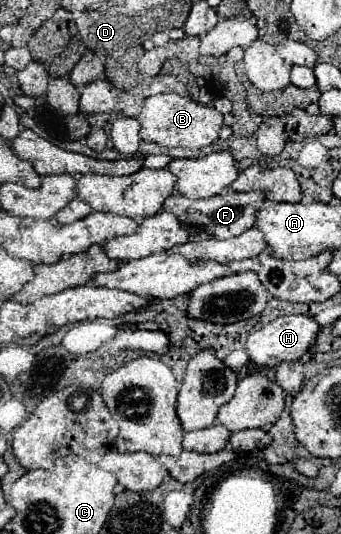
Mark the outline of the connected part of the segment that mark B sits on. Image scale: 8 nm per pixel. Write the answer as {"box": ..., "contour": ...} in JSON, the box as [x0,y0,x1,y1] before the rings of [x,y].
{"box":[138,93,224,149],"contour":[[[160,93],[148,97],[144,101],[142,113],[138,115],[138,121],[142,125],[140,129],[142,141],[154,141],[164,147],[188,147],[188,149],[200,149],[212,143],[214,139],[218,139],[220,129],[224,125],[222,113],[216,111],[212,105],[202,105],[178,93]]]}

